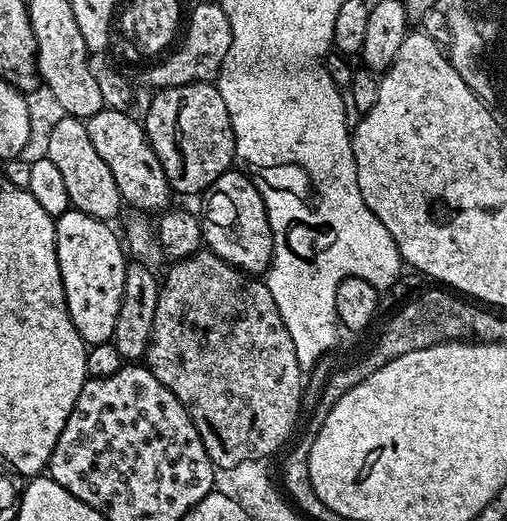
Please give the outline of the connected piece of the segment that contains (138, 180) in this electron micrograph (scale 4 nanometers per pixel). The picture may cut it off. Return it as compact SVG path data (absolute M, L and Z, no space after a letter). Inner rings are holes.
M103 109L91 119L85 120L88 137L92 137L92 145L100 157L104 157L108 169L112 169L112 177L116 177L116 189L120 189L123 204L134 206L138 213L161 213L171 206L170 182L146 139L146 128L131 116L131 112Z

